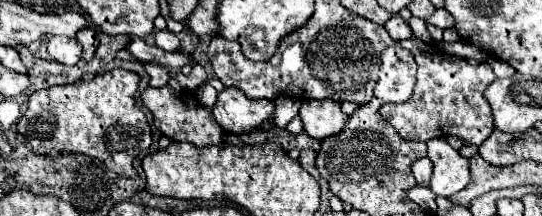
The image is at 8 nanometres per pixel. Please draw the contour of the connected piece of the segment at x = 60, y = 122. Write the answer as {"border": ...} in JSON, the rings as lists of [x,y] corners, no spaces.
{"border":[[[114,69],[92,81],[36,91],[30,95],[28,109],[16,129],[26,137],[36,155],[50,155],[52,151],[90,155],[118,175],[136,177],[134,157],[152,143],[150,125],[134,101],[138,79],[136,73]]]}

